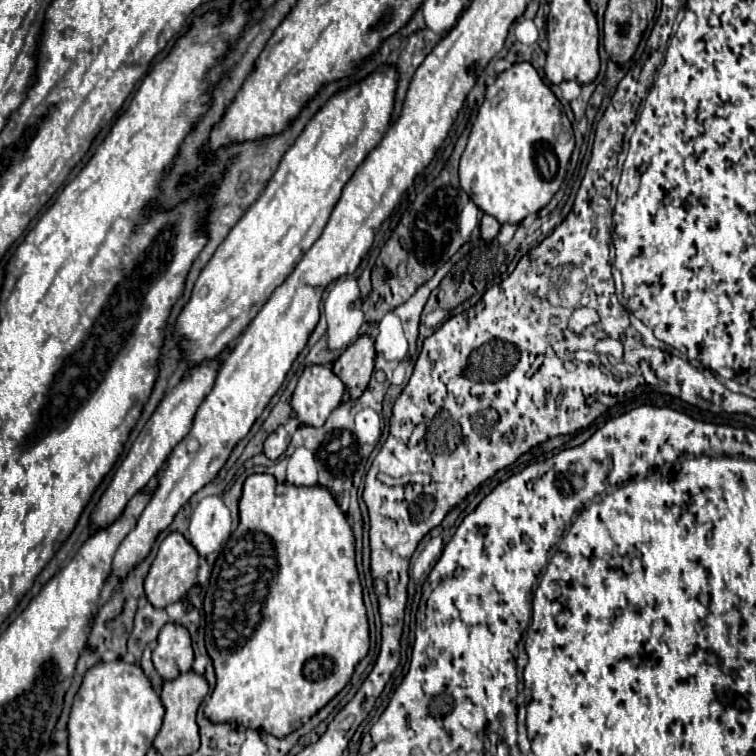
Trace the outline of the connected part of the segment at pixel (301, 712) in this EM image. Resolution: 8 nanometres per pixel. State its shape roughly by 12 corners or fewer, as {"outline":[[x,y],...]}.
{"outline":[[251,474],[211,722],[301,728],[369,652],[335,496]]}

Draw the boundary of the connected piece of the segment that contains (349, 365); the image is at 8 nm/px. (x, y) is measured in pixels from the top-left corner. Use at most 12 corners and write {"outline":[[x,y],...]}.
{"outline":[[363,334],[333,370],[351,398],[365,392],[375,370],[375,340]]}

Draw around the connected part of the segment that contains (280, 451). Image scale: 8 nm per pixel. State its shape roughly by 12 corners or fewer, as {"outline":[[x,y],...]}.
{"outline":[[279,426],[265,440],[263,454],[279,460],[291,436]]}

